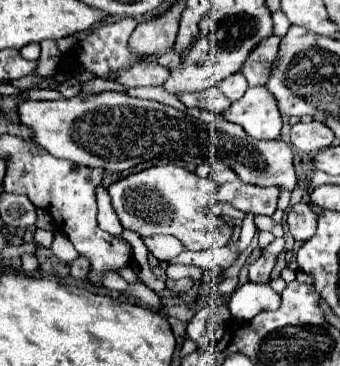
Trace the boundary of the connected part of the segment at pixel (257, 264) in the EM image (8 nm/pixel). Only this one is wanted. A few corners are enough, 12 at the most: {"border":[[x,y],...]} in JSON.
{"border":[[275,238],[249,266],[251,282],[269,282],[277,256],[285,248]]}

